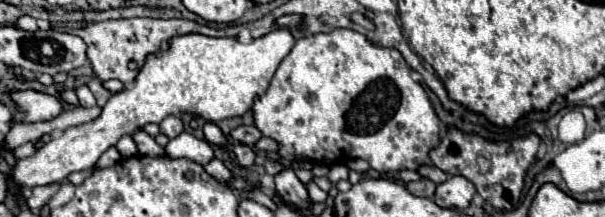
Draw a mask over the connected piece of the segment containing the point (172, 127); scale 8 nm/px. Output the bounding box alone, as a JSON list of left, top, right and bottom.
[161,116,183,138]

